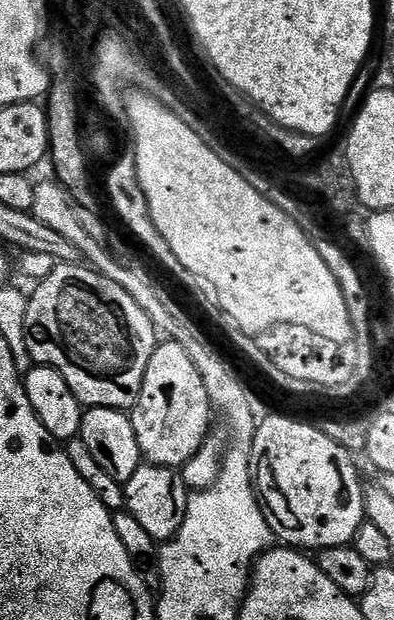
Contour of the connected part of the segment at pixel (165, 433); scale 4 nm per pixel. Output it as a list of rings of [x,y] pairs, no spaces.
[[[173,339],[156,343],[153,358],[149,358],[149,366],[145,370],[141,394],[137,398],[135,407],[129,412],[133,434],[137,434],[140,457],[149,464],[160,464],[176,470],[182,469],[208,439],[207,431],[211,428],[211,412],[213,413],[213,405],[205,390],[205,382],[201,382],[201,374],[197,374],[197,366],[193,366],[193,358],[189,358],[185,346],[181,346]]]

